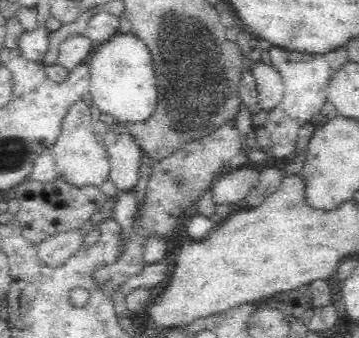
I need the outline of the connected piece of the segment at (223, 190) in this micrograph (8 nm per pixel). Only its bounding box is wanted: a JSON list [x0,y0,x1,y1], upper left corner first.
[207,167,257,207]

